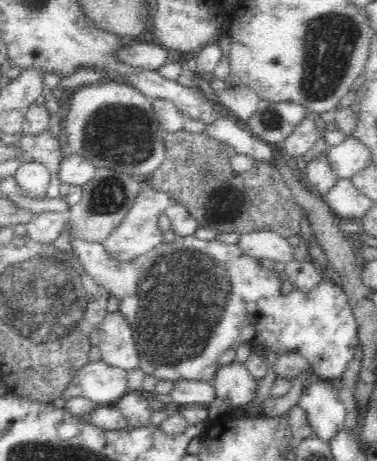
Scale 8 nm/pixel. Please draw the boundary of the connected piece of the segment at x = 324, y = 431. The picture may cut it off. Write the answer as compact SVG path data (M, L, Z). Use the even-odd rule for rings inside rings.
M317 378L309 381L297 403L306 413L316 438L327 442L345 427L346 409L331 381Z

